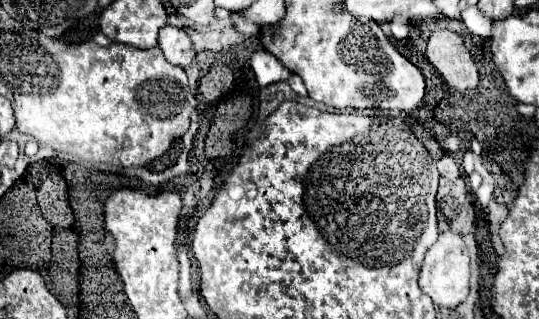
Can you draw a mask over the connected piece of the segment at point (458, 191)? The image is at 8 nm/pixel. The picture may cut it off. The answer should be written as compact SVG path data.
M440 182L438 196L438 230L456 230L468 234L474 226L474 208L468 200L464 182Z

